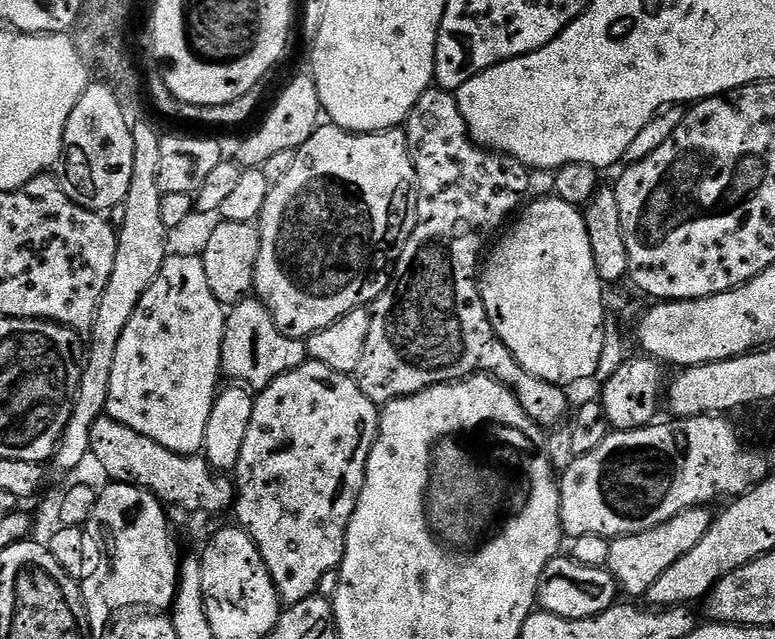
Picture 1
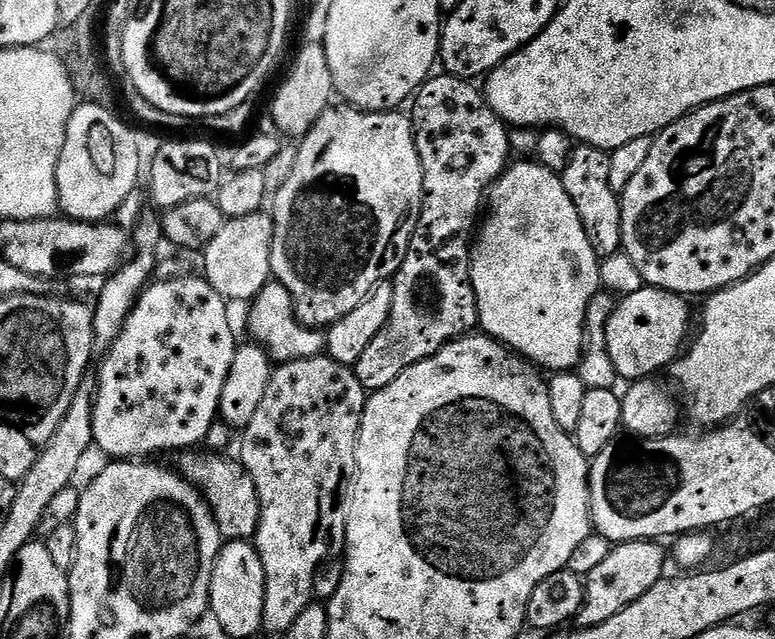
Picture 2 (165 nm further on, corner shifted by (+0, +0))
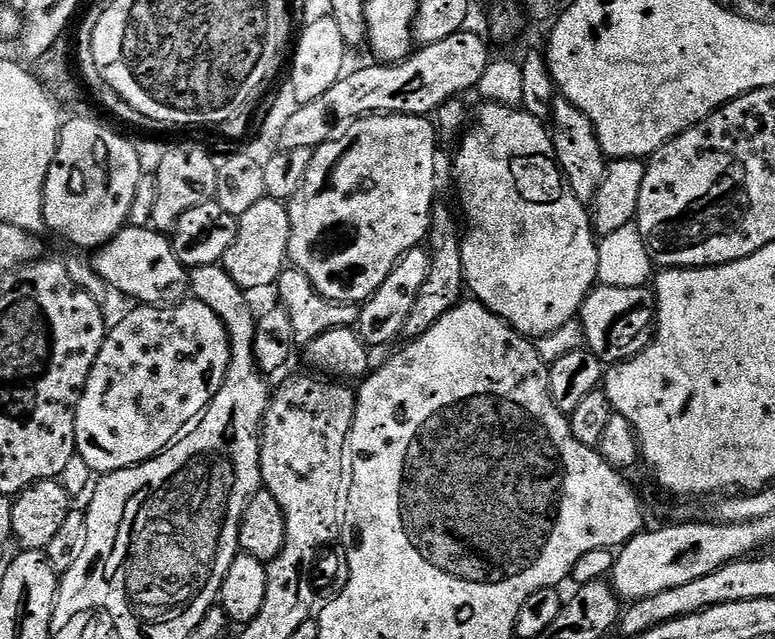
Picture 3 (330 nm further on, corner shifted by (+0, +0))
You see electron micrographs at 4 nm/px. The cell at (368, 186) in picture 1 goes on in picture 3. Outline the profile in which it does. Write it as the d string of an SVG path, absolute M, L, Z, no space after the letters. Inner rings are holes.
M373 114L352 121L335 140L326 142L315 148L310 162L310 170L306 170L306 178L294 194L294 198L287 201L290 214L290 246L288 247L288 259L291 267L302 270L306 278L327 300L342 302L343 304L363 304L386 282L388 275L399 264L400 259L412 248L419 248L428 239L432 226L432 209L436 196L436 144L438 145L438 133L435 123L427 115L422 116L390 116L387 114Z

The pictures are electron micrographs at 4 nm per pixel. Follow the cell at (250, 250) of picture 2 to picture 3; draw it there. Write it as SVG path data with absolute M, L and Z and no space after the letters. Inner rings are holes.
M265 198L254 202L254 206L250 206L250 210L246 210L246 214L238 219L238 238L234 238L234 246L226 250L222 267L242 289L268 288L271 284L273 287L289 263L290 214L287 203Z

